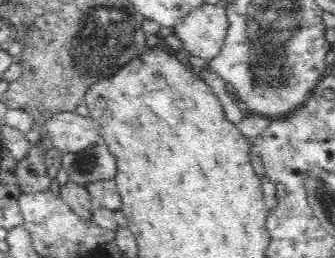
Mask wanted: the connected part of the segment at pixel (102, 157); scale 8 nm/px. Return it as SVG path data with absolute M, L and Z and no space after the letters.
M102 140L94 146L88 146L88 149L64 154L62 169L66 171L69 179L86 186L90 181L114 180L118 165L109 146Z

